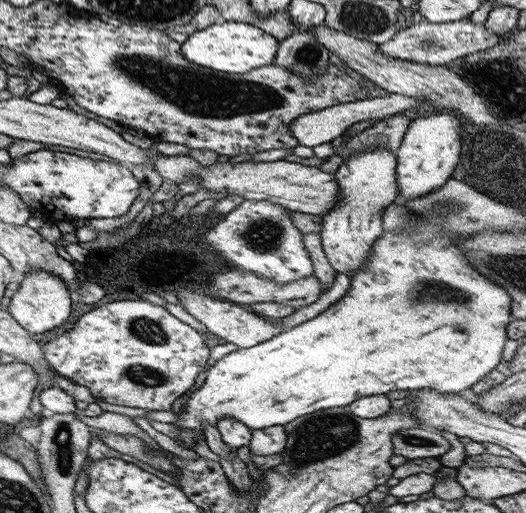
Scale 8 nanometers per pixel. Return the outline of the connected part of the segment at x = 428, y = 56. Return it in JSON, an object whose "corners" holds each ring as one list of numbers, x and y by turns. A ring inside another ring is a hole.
{"corners":[[468,19,448,23,428,23,421,21,395,32,395,36,379,44,381,55,413,61,427,65,449,65,451,62,464,58,466,55,487,49,504,37,497,37,487,32,483,25,473,25]]}

